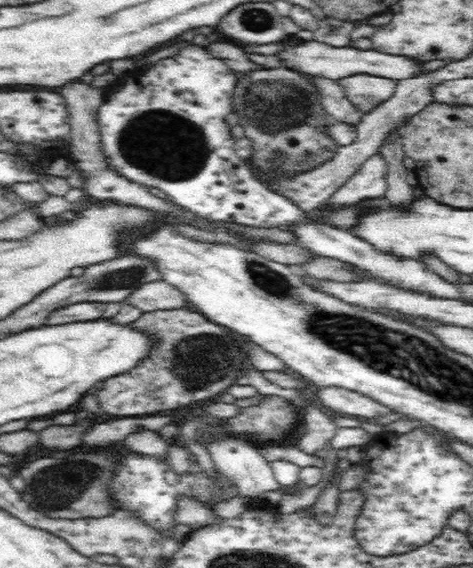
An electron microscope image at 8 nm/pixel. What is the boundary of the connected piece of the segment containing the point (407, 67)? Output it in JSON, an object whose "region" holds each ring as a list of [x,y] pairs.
{"region":[[[316,40],[309,42],[303,42],[295,46],[285,46],[283,48],[282,54],[278,56],[280,62],[285,68],[288,69],[298,69],[298,72],[306,73],[307,75],[314,75],[315,77],[324,77],[337,81],[341,78],[346,78],[347,76],[369,74],[370,76],[382,77],[390,80],[410,80],[410,78],[418,78],[418,76],[426,76],[430,73],[430,70],[426,72],[424,66],[422,66],[422,61],[418,59],[413,59],[409,56],[391,55],[382,52],[376,52],[372,49],[357,49],[354,46],[344,47],[333,47],[329,44],[322,44]]]}

